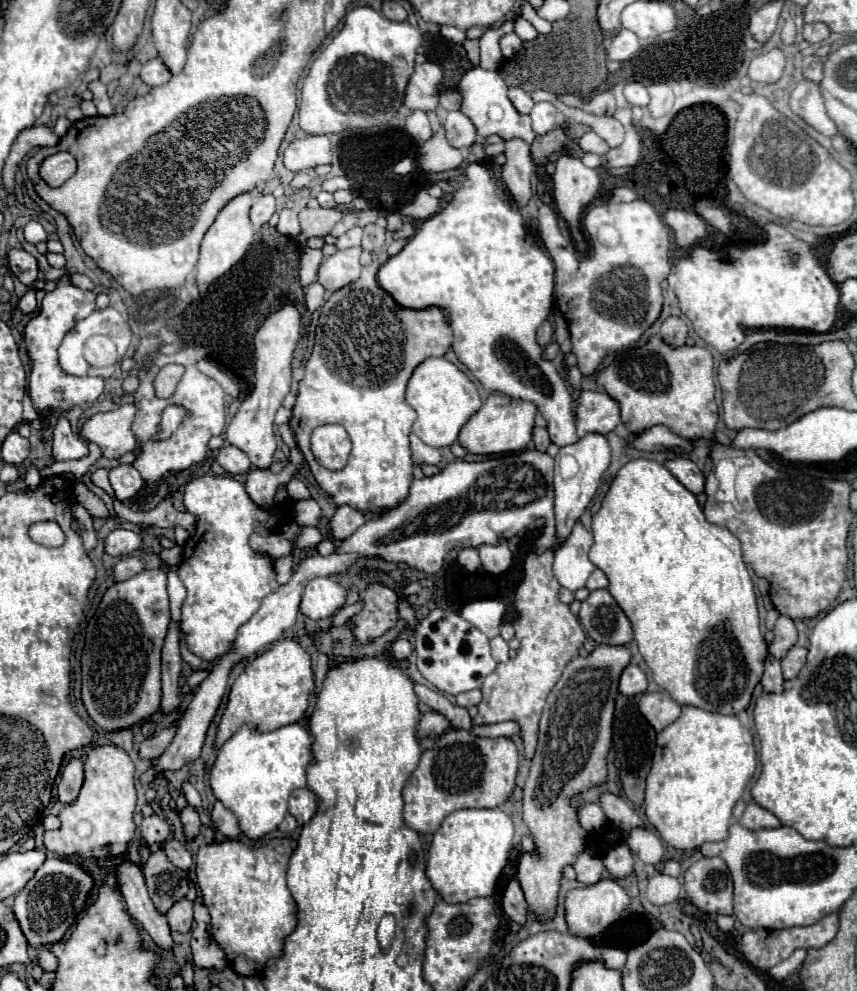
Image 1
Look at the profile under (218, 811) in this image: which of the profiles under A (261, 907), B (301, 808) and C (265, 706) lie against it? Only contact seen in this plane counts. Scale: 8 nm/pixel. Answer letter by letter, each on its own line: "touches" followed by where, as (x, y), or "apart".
A: touches (231, 838)
B: apart
C: apart

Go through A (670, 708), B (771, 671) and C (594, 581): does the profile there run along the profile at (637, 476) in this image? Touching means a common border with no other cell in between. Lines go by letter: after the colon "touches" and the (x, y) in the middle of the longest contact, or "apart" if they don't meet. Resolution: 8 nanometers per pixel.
A: touches (671, 697)
B: touches (763, 671)
C: touches (605, 575)

